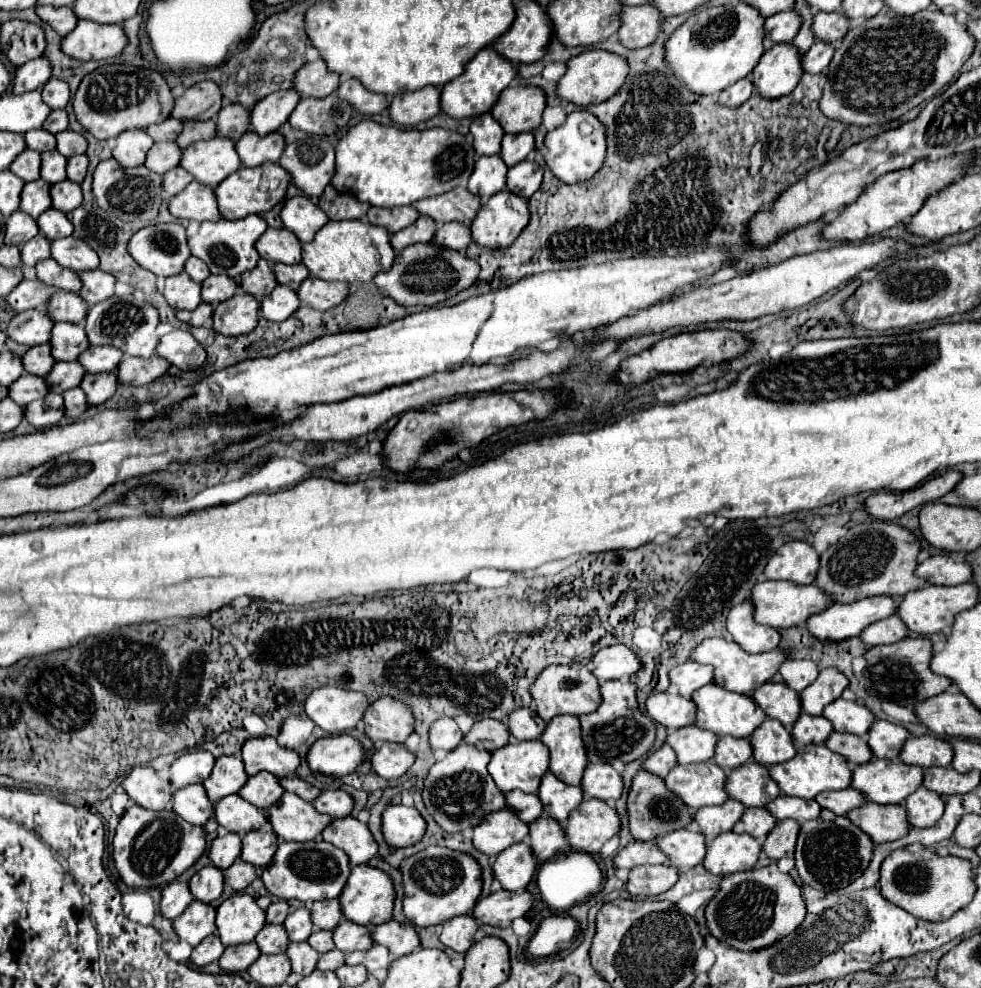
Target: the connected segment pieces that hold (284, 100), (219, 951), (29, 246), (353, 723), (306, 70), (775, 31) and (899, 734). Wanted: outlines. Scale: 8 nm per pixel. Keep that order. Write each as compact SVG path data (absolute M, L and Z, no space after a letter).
M295 89L277 91L277 93L267 95L251 109L251 127L259 135L277 131L289 119L289 115L293 113L299 101L301 97L299 93L295 93Z
M209 935L207 939L203 939L191 953L191 963L201 967L201 965L209 965L213 961L219 961L219 957L223 955L225 947L221 945L217 935Z
M41 233L35 235L31 241L27 241L21 249L21 261L23 265L33 267L37 261L51 257L51 241L47 241L47 237L43 237Z
M319 687L305 699L305 713L331 735L355 729L367 707L365 693L341 687Z
M323 59L307 63L295 75L295 89L301 97L327 97L339 87L339 73L331 73Z
M795 11L775 13L775 17L767 17L767 21L765 21L767 39L771 39L773 43L791 43L795 39L795 35L799 33L801 23L803 23L803 19Z
M877 719L869 729L869 747L879 759L897 759L909 733L903 725Z

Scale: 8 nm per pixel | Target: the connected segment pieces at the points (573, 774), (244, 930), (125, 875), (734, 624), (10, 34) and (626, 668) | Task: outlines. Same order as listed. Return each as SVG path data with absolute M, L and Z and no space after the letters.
M575 715L553 717L547 723L541 741L551 751L549 771L569 785L581 785L583 769L589 765L589 761L583 749L579 717Z
M235 893L217 907L217 929L227 947L251 943L265 923L265 911L249 893Z
M141 805L127 807L121 817L115 839L113 839L113 859L121 879L135 889L159 887L177 879L185 869L197 863L197 859L205 853L205 829L191 825L179 819L177 813L167 811L149 811L141 809Z
M745 601L743 605L735 605L727 615L727 631L733 635L733 641L739 643L747 653L763 653L771 651L779 645L781 633L775 627L759 625L753 617L755 605Z
M13 19L1 25L1 47L7 59L17 67L43 57L43 49L47 47L45 41L45 33L37 23Z
M627 645L605 647L591 659L591 671L595 673L599 683L605 683L609 679L631 677L639 671L639 667L641 659Z

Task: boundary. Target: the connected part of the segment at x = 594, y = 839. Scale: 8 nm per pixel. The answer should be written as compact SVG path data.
M585 799L565 825L565 835L575 851L597 853L605 841L621 831L621 817L615 807L599 799Z

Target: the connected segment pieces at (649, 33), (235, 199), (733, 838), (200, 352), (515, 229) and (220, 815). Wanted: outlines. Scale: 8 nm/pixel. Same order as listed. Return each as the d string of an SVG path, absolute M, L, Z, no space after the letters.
M651 3L639 7L623 7L621 19L623 25L619 29L619 41L629 49L653 45L661 33L663 17Z
M267 163L259 167L243 167L237 173L229 175L215 187L215 197L219 203L219 211L225 219L243 219L251 213L267 213L275 205L279 205L287 193L287 187L291 183L291 175L281 169L279 163Z
M729 831L729 833L721 833L713 841L707 841L707 857L705 857L703 865L705 865L707 871L711 871L715 875L729 875L729 873L735 873L735 871L753 869L759 855L761 855L761 843L755 841L755 837L751 837L749 833Z
M173 329L169 335L161 337L155 353L183 371L201 369L207 357L205 347L187 329Z
M499 191L483 201L481 211L471 223L471 235L477 245L491 249L505 249L527 227L531 213L525 197Z
M227 795L221 801L217 801L215 819L225 829L239 835L269 825L267 813L263 809L257 809L249 801L243 801L239 795Z

